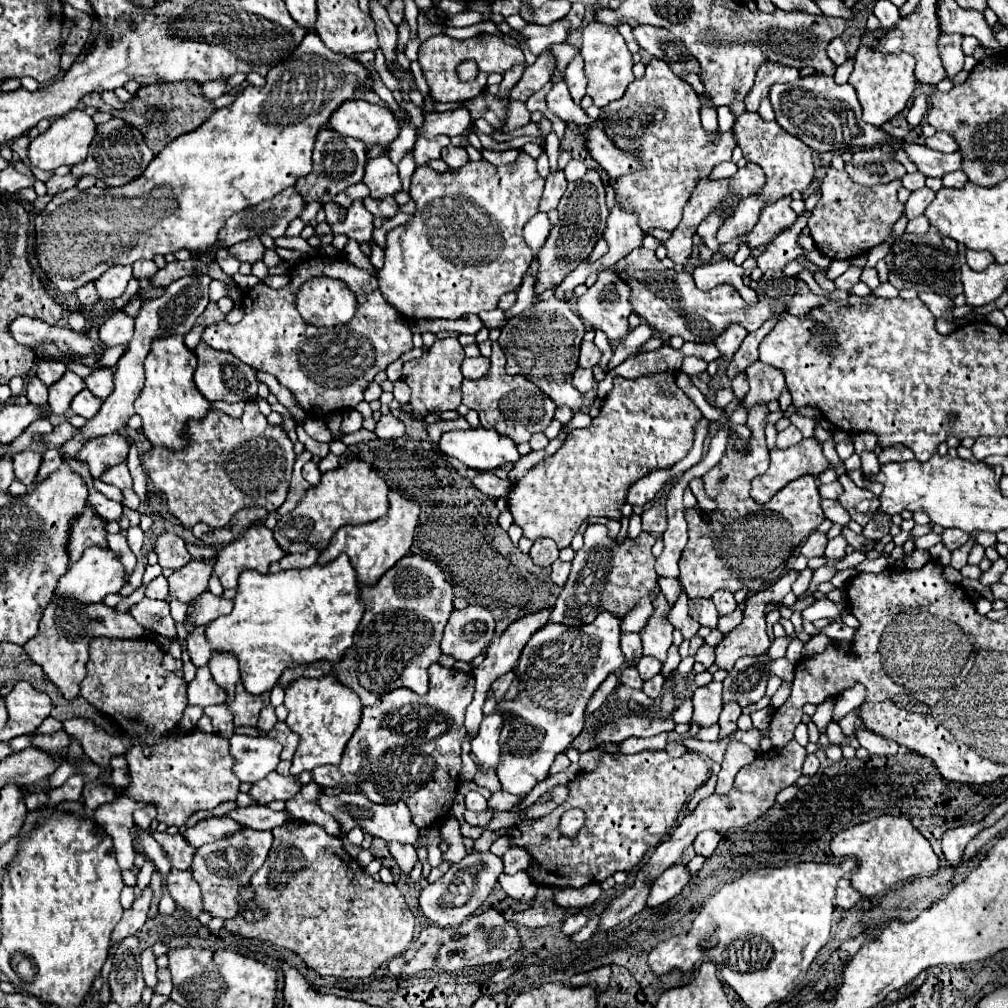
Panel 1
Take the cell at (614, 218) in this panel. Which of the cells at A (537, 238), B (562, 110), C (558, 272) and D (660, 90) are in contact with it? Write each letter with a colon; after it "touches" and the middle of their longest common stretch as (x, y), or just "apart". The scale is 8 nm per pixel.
A: apart
B: apart
C: touches (605, 223)
D: touches (634, 214)

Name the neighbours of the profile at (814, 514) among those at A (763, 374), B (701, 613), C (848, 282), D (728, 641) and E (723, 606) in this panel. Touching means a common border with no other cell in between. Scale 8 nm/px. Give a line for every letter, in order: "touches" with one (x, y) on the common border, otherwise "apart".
A: touches (755, 405)
B: touches (699, 597)
C: apart
D: touches (770, 586)
E: touches (722, 588)

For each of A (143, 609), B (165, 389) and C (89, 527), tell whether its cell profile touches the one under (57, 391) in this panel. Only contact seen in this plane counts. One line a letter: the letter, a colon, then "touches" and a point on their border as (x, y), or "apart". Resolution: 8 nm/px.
A: apart
B: apart
C: apart

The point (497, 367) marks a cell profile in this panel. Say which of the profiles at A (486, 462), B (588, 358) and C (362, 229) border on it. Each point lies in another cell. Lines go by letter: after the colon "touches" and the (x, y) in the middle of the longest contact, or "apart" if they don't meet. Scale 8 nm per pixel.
A: touches (499, 433)
B: apart
C: apart

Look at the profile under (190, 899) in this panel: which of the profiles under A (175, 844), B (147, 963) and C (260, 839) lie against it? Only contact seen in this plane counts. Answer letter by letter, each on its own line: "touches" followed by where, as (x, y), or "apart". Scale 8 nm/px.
A: touches (181, 869)
B: apart
C: touches (198, 886)

